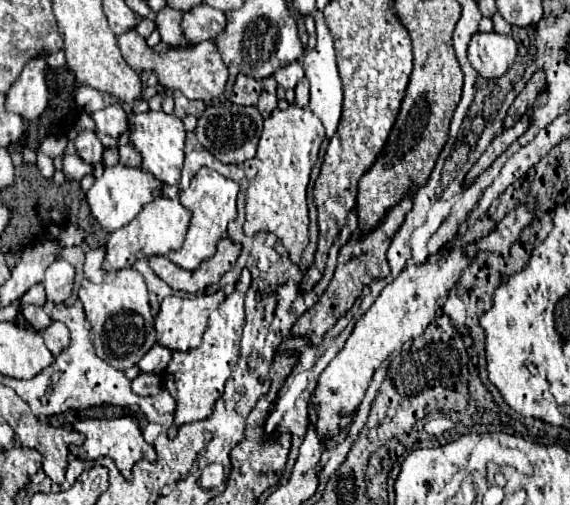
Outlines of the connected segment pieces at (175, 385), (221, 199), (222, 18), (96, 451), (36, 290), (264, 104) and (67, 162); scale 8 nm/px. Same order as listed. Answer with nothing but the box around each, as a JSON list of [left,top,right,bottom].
[[162,269,250,439],[168,167,240,271],[182,3,226,43],[76,417,156,481],[22,283,46,307],[258,91,278,119],[62,155,100,181]]

